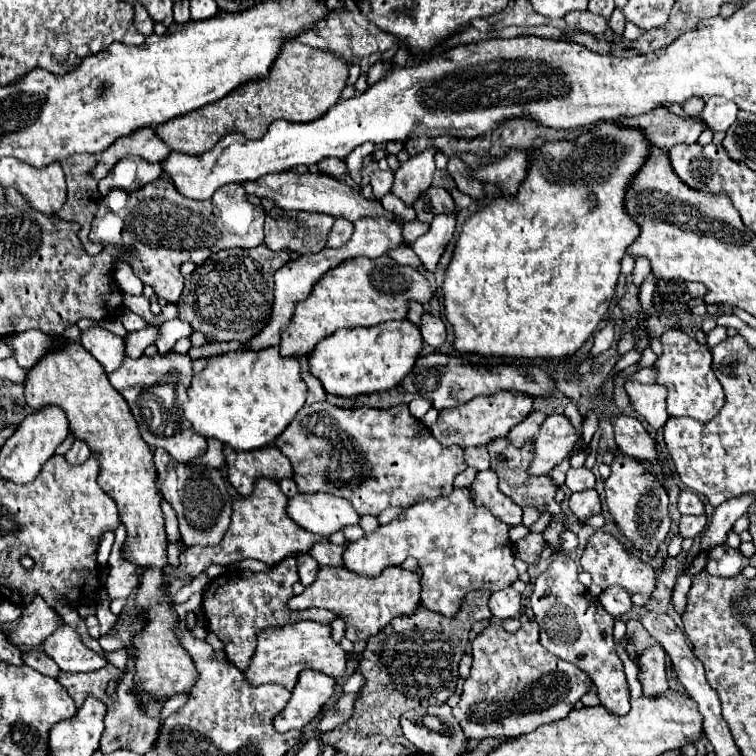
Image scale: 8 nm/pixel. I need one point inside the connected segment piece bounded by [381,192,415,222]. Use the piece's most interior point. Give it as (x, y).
(390, 202)

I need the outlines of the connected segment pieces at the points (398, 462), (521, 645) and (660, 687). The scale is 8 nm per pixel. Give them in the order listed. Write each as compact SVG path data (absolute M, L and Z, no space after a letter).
M327 402L303 406L295 420L285 428L285 434L275 440L275 446L289 458L295 470L295 482L303 494L327 492L351 500L359 514L371 516L379 516L389 506L409 506L413 500L421 502L447 496L453 492L455 476L467 468L463 460L463 448L443 448L427 430L427 426L411 416L407 404L399 404L387 410L369 406L345 410Z
M491 622L483 634L473 640L471 654L473 668L465 680L461 702L453 708L453 716L469 740L533 732L537 726L565 718L575 702L591 690L591 678L581 668L549 654L539 644L537 622L523 624L515 634Z
M653 644L651 648L643 650L637 658L639 666L639 682L643 686L645 696L657 696L663 694L665 688L669 688L665 678L665 650L661 644Z

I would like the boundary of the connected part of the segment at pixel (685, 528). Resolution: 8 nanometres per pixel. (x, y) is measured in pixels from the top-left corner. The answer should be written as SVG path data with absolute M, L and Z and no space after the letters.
M681 516L679 534L683 538L695 538L705 530L705 524L707 524L705 516Z

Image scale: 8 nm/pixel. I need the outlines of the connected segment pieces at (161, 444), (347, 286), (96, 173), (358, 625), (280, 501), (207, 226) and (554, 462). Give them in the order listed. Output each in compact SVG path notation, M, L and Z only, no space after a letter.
M169 350L167 354L157 352L155 356L125 358L121 368L109 374L111 386L127 400L131 414L137 418L141 438L151 448L165 448L177 462L187 462L201 458L207 450L207 440L189 426L183 418L183 408L187 402L187 388L191 386L193 360L189 354L177 354Z
M389 256L353 258L329 270L313 288L307 300L299 302L289 328L281 332L281 354L309 354L323 338L341 328L369 328L387 320L405 320L409 302L429 304L433 288L429 280L411 266L401 266Z
M145 128L145 130L135 130L131 136L125 136L121 140L117 140L113 146L109 146L109 150L105 150L101 154L101 160L97 164L97 168L93 170L93 178L101 180L109 174L109 170L125 156L141 156L149 162L163 162L171 150L169 146L155 134L155 128Z
M321 566L317 580L307 586L303 594L289 600L291 610L305 610L311 606L335 612L347 624L347 638L361 642L379 634L379 630L385 628L393 618L409 616L421 606L421 578L417 572L409 572L399 566L385 568L381 576L359 576L345 568Z
M259 478L257 486L251 496L235 500L233 502L233 516L231 516L231 526L227 534L223 536L219 546L191 546L181 554L181 564L179 568L165 568L165 574L173 574L179 578L195 578L197 574L205 572L211 564L221 564L229 566L235 564L243 558L255 558L261 560L269 566L279 564L291 554L307 554L313 544L327 540L327 538L317 538L317 534L309 534L307 530L301 530L289 516L287 516L287 496L281 492L279 484L269 480L269 478Z
M165 176L155 180L153 184L131 192L127 198L127 204L121 212L111 212L109 206L101 202L95 218L93 218L93 228L89 238L99 244L115 244L115 246L133 246L135 248L135 258L131 260L131 268L135 274L141 278L143 284L149 284L157 296L161 296L167 302L177 302L181 292L183 292L183 276L179 272L179 266L183 262L193 262L201 264L205 262L213 252L223 250L223 248L253 248L263 242L263 224L265 224L265 210L261 206L253 206L247 196L243 186L227 186L225 188L225 198L219 200L209 200L209 202L193 202L189 198L183 198L173 182Z
M551 414L535 438L535 460L529 474L549 474L571 454L579 438L581 434L571 426L565 414Z

